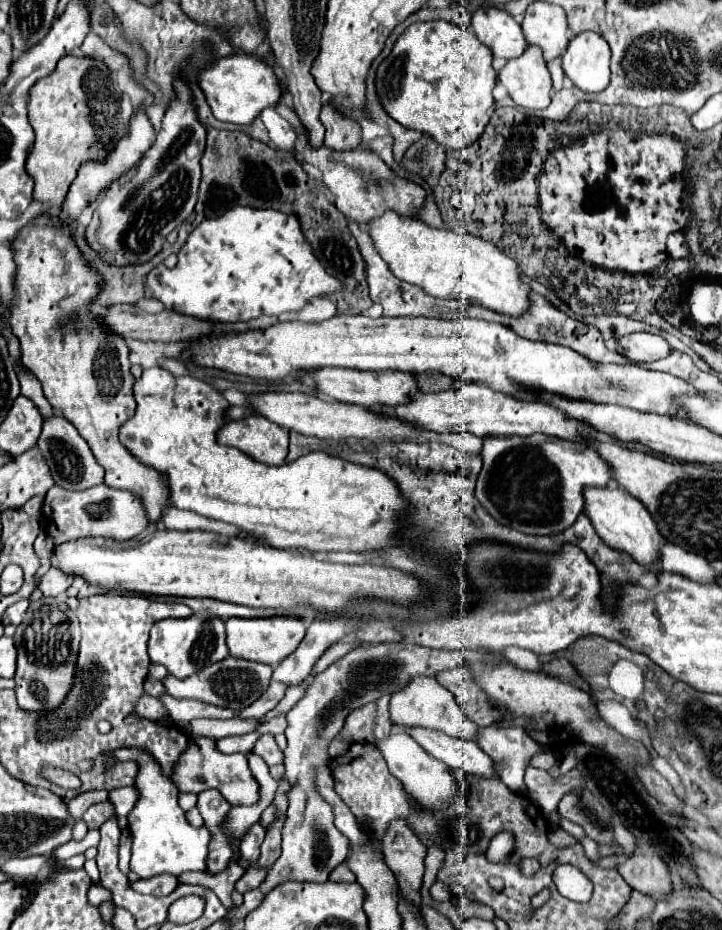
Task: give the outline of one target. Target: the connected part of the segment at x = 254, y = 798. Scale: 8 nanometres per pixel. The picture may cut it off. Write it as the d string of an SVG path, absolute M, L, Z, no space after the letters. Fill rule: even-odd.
M193 738L191 744L189 744L189 750L181 756L179 764L177 764L177 772L173 772L173 780L177 784L177 788L181 792L193 792L193 794L199 794L203 790L209 790L209 788L217 788L223 798L231 804L231 806L251 806L251 804L257 804L259 802L259 782L255 780L251 768L249 768L249 762L247 762L247 756L245 754L221 754L215 750L215 740L211 738Z

